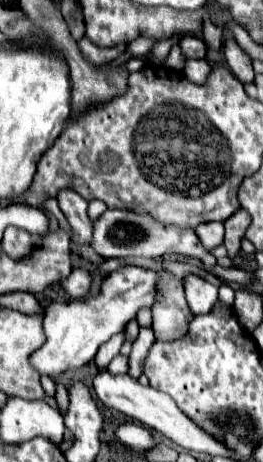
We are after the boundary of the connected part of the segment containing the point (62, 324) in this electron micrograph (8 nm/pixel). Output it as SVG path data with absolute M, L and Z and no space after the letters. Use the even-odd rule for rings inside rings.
M119 267L101 283L97 297L87 301L69 301L69 303L51 303L45 309L43 331L45 343L31 353L29 363L41 375L57 377L69 369L79 369L89 363L99 345L103 345L111 335L119 333L141 307L151 307L155 301L155 281L157 273L143 267Z

